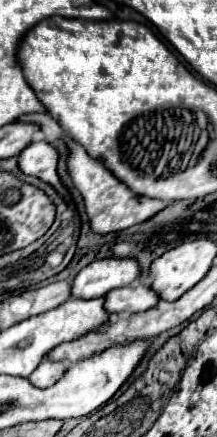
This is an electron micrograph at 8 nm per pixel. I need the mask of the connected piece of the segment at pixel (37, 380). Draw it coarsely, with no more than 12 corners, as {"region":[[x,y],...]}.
{"region":[[45,359],[27,381],[49,387],[67,369]]}

